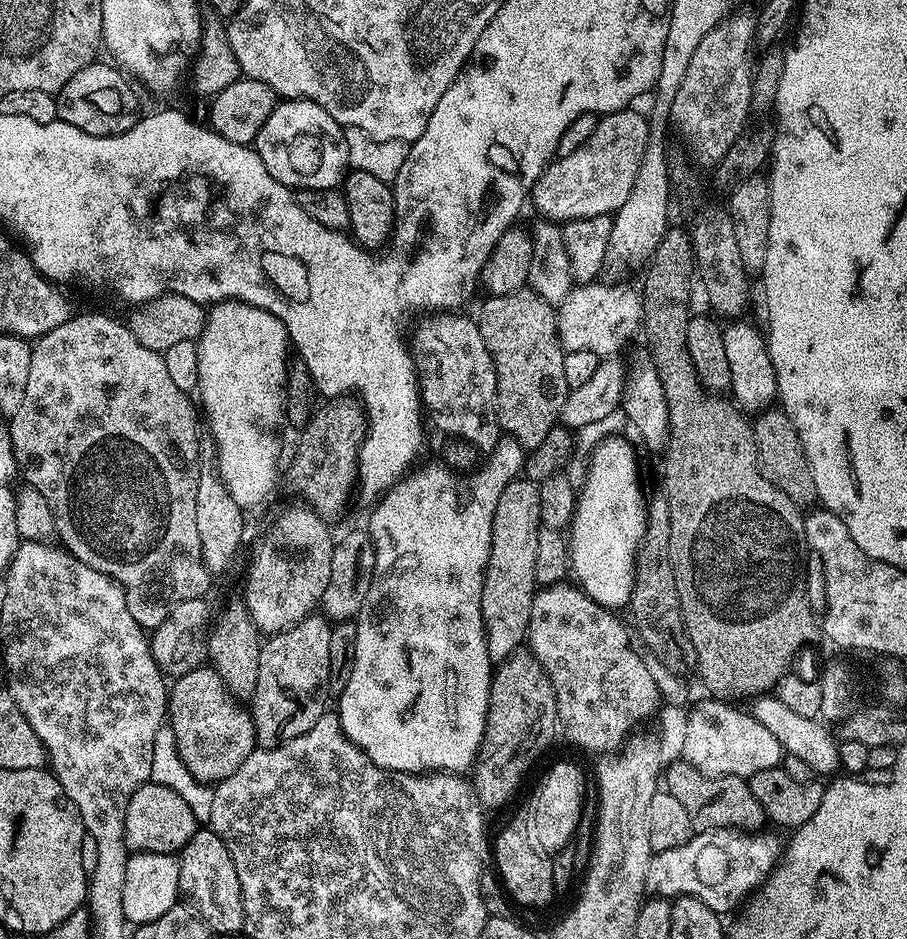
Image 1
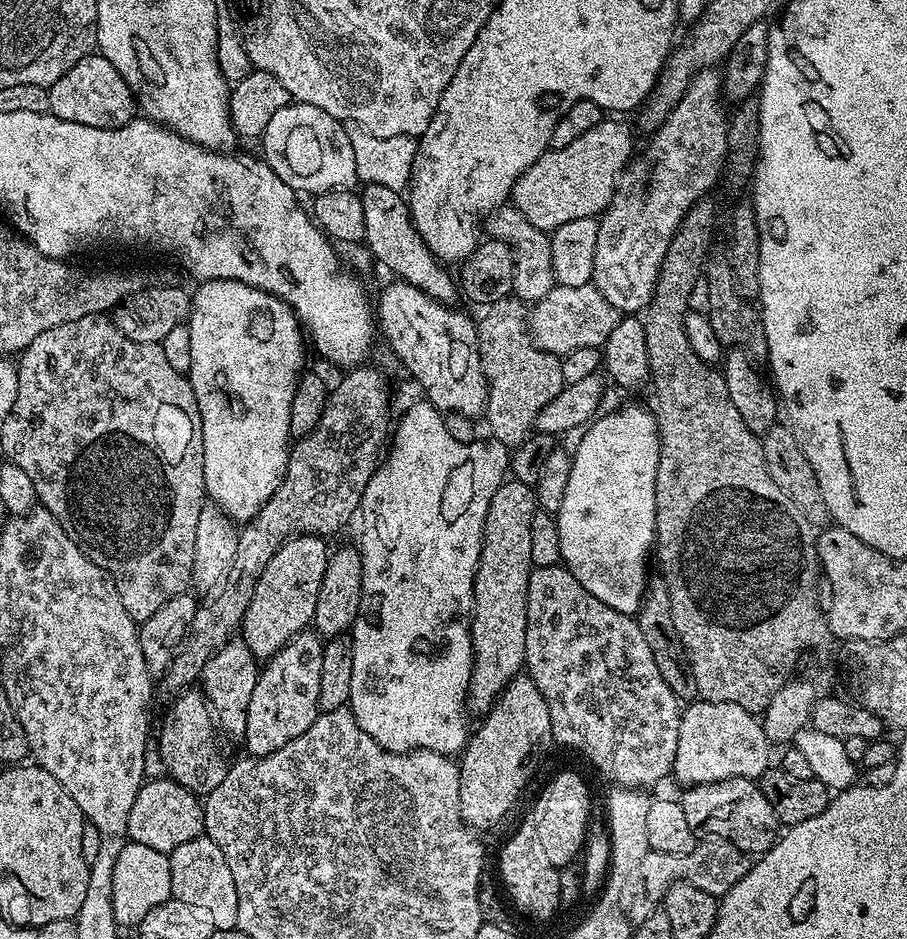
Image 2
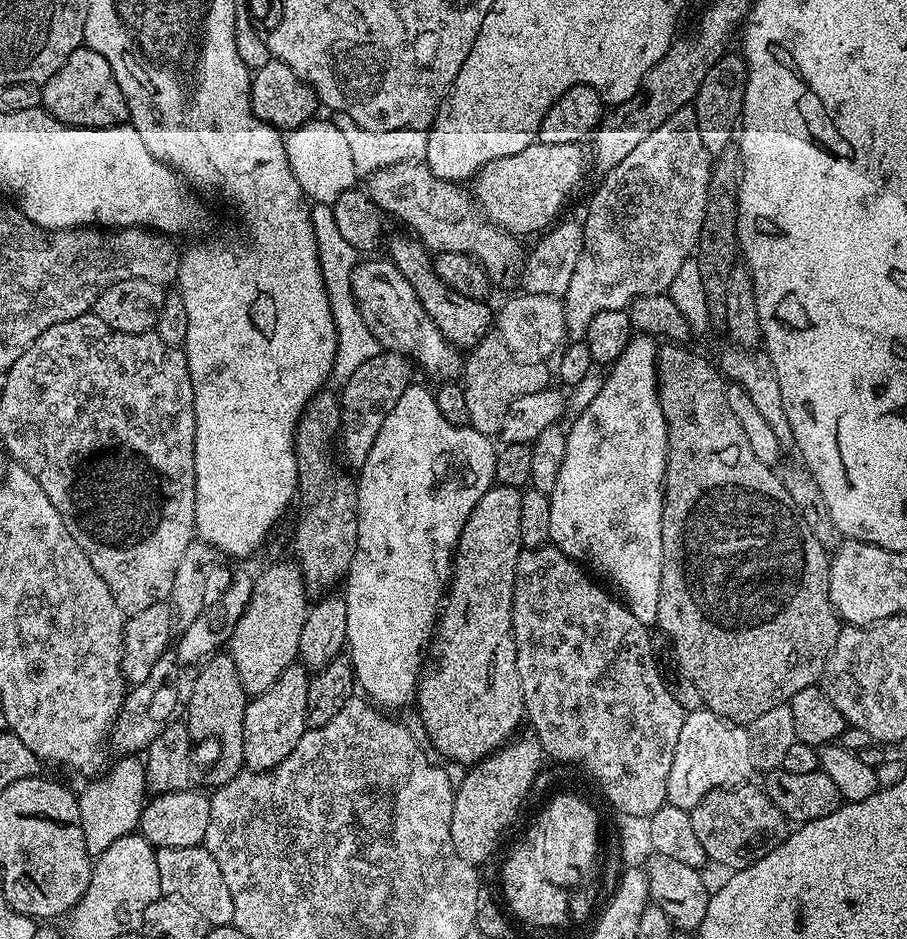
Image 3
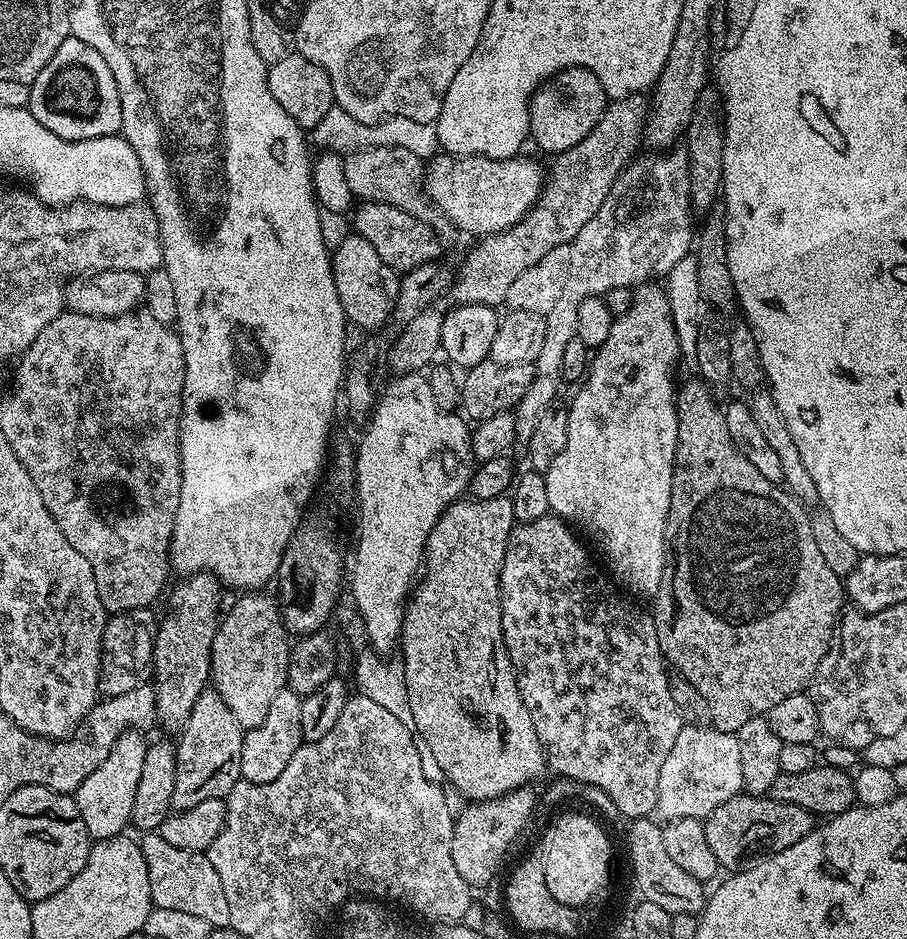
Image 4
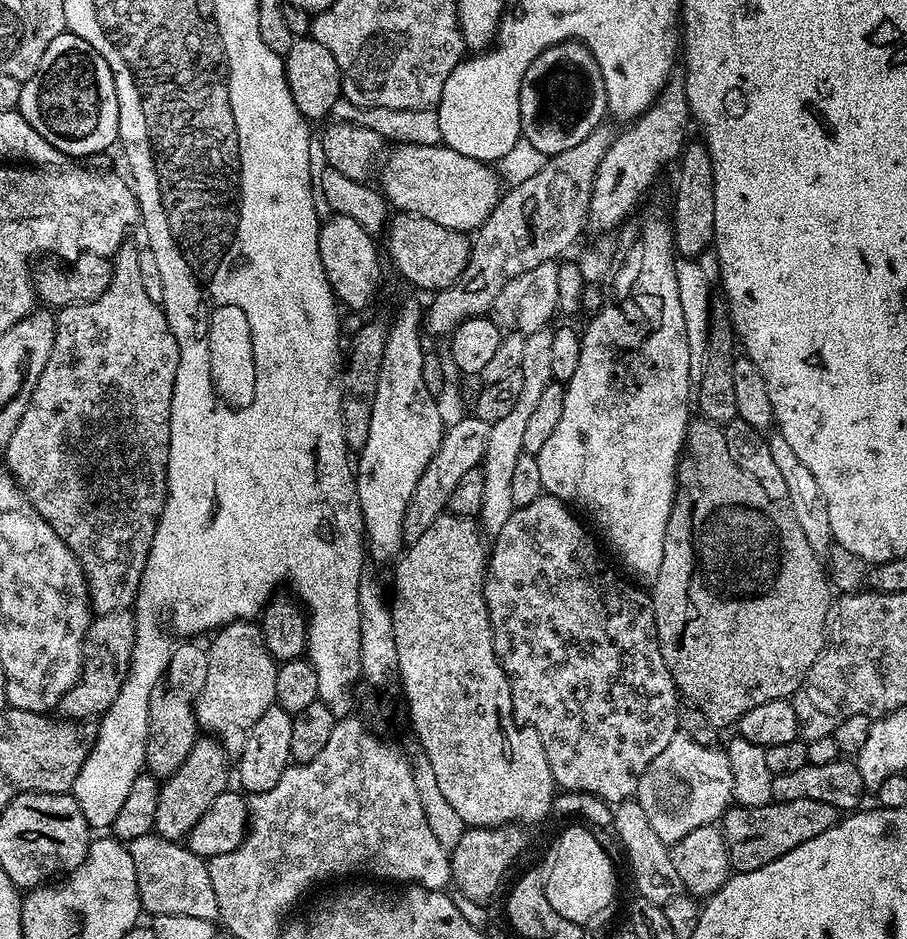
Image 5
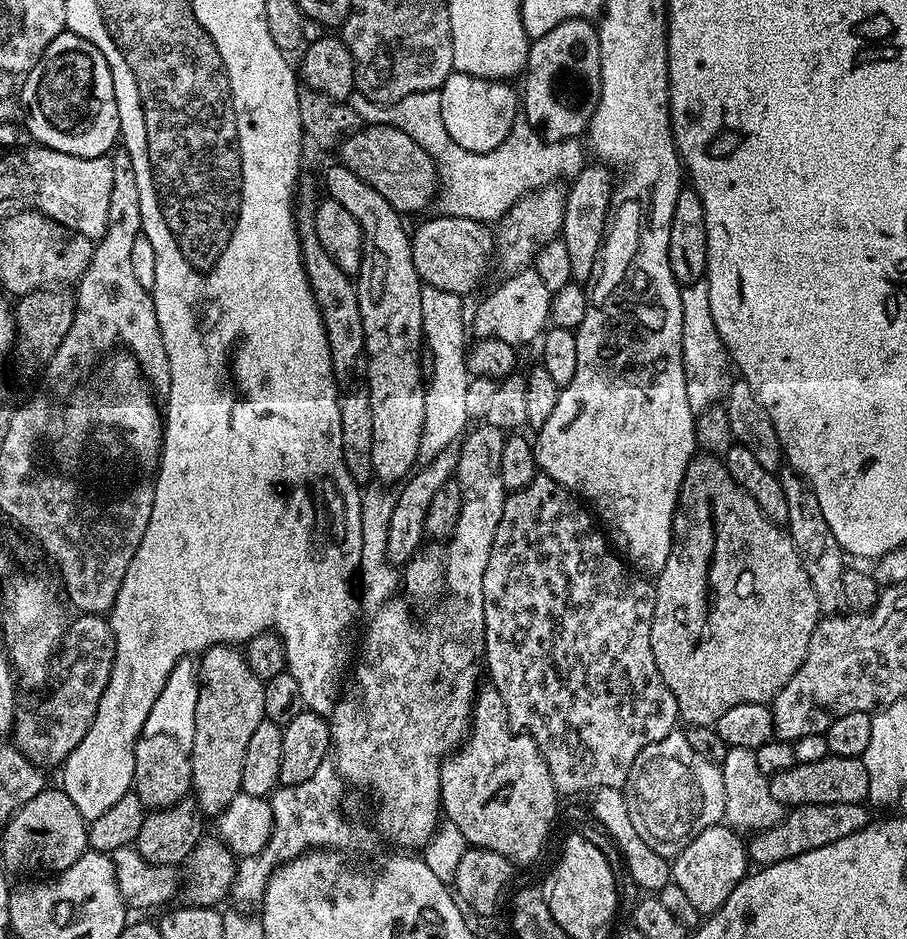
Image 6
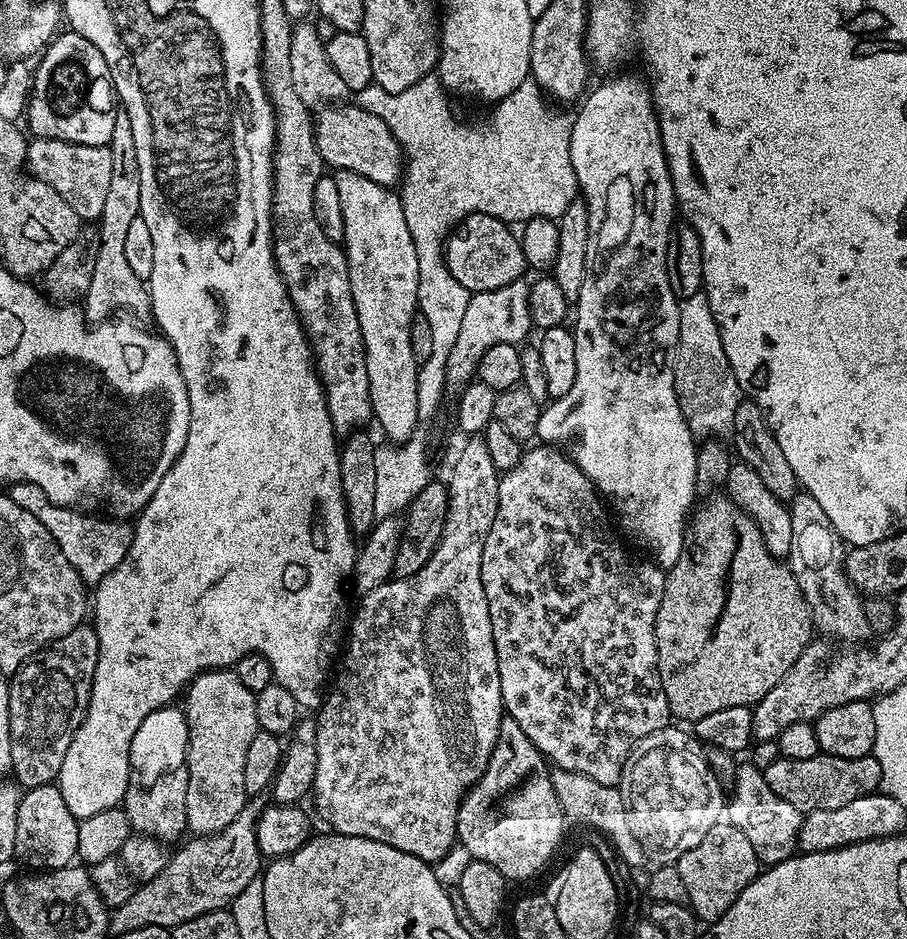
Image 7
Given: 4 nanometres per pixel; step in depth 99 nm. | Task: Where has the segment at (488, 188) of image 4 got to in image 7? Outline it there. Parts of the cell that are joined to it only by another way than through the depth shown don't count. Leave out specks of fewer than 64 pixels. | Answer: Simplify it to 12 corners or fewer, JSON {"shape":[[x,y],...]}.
{"shape":[[355,103],[315,117],[329,169],[395,189],[404,153]]}

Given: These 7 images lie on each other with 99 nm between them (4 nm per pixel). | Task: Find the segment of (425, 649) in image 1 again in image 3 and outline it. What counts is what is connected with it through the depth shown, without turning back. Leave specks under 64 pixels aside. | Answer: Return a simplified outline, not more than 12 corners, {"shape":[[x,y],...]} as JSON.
{"shape":[[409,384],[358,470],[357,685],[416,699],[493,441]]}

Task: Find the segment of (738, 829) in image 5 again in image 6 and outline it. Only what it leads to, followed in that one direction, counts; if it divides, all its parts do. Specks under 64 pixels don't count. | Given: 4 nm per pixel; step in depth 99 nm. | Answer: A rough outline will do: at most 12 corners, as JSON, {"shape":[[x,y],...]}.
{"shape":[[863,803],[795,805],[746,844],[756,866],[838,842],[870,823]]}

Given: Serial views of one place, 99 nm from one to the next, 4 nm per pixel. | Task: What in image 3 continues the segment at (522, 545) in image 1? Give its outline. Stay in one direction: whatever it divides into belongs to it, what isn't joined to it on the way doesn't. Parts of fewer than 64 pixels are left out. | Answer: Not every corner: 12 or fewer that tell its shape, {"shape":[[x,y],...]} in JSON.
{"shape":[[522,492],[456,543],[415,707],[463,766],[526,720],[512,637]]}

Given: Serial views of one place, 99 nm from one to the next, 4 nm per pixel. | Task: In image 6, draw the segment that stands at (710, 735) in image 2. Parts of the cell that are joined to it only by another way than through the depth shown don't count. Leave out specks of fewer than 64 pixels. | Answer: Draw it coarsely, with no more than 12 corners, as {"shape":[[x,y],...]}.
{"shape":[[673,730],[622,791],[642,842],[675,858],[724,820],[720,765]]}

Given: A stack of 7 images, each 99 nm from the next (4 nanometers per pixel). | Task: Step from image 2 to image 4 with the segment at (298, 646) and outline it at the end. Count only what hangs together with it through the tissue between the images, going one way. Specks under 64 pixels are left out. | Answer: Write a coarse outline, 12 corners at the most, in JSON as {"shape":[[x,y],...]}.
{"shape":[[285,687],[247,729],[240,779],[274,782],[305,743],[302,698]]}

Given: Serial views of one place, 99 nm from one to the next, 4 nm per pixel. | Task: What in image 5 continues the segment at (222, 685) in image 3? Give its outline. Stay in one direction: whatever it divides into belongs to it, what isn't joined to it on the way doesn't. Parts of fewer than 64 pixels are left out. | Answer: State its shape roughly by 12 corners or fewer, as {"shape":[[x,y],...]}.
{"shape":[[198,738],[160,785],[155,835],[183,841],[229,791],[230,757]]}

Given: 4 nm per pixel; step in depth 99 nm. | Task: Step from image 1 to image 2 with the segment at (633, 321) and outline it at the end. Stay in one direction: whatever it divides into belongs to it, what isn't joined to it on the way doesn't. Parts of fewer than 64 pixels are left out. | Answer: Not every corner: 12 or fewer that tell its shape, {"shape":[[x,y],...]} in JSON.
{"shape":[[591,283],[557,284],[528,332],[563,358],[603,349],[618,313]]}

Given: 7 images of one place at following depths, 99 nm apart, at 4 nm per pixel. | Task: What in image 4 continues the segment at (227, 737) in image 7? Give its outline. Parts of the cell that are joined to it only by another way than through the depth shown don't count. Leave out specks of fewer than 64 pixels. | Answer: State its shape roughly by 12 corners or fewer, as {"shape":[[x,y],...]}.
{"shape":[[237,595],[212,643],[214,691],[245,730],[288,683],[271,595]]}

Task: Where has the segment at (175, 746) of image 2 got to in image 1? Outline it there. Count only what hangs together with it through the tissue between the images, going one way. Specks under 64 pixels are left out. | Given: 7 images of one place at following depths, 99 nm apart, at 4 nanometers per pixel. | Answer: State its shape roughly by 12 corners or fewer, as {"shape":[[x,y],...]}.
{"shape":[[211,666],[171,681],[186,768],[230,778],[258,747],[252,713]]}

